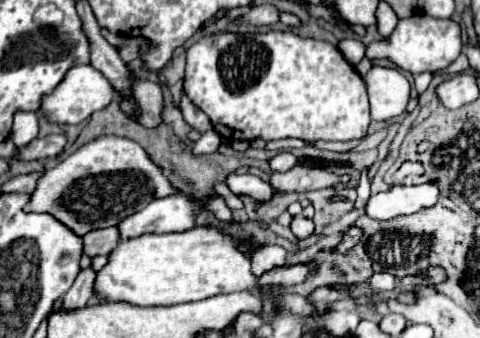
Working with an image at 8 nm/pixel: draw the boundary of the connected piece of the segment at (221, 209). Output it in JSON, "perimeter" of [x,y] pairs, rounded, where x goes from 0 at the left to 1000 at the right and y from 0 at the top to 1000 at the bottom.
{"perimeter":[[[450,586],[442,604],[433,604],[429,615],[438,615],[438,621],[446,621],[450,615],[450,645],[454,651],[463,651],[463,657],[471,657],[471,663],[488,663],[488,645],[483,645],[483,624],[475,609],[471,609],[471,598],[463,592],[463,586]]]}

